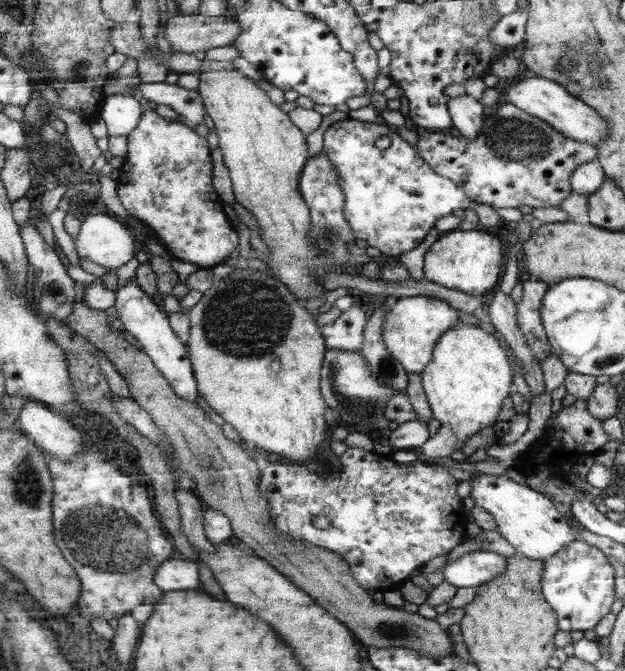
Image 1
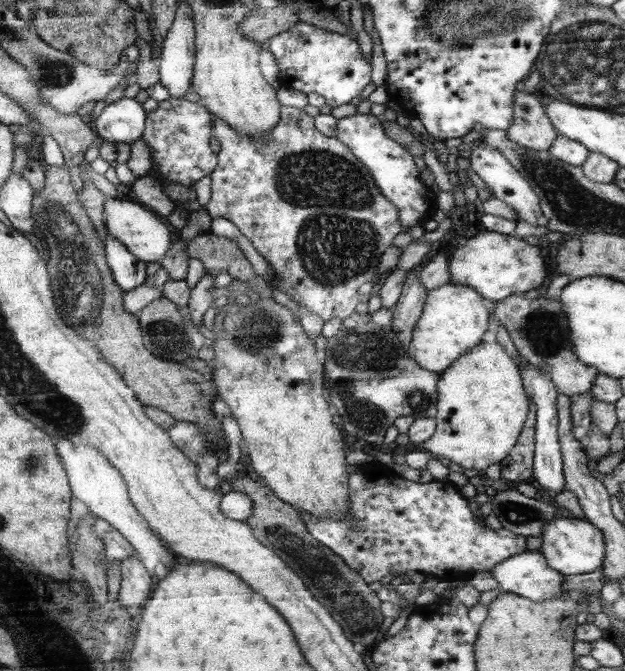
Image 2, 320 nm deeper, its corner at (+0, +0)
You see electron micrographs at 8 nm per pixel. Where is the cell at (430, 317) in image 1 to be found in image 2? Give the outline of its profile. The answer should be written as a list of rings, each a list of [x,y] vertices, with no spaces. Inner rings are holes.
[[[451,282],[429,290],[421,318],[413,331],[409,354],[421,368],[441,374],[487,338],[491,316],[490,303],[473,288]]]

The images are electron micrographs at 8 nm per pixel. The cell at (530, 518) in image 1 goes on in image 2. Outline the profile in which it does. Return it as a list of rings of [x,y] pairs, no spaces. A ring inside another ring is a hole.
[[[574,516],[553,518],[541,534],[540,552],[548,563],[563,575],[586,574],[605,564],[605,533],[597,525]]]

